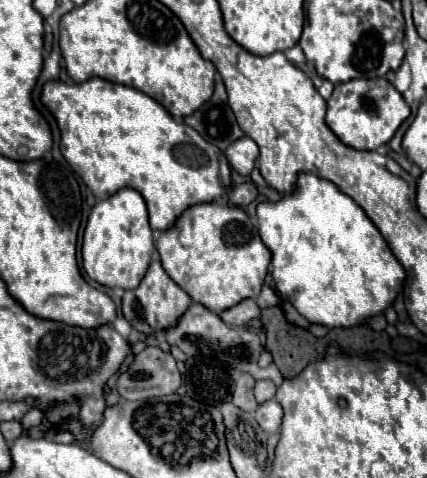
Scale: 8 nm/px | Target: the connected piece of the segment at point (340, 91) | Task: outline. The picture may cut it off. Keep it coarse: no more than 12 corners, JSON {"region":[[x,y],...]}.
{"region":[[386,78],[334,86],[326,124],[344,144],[390,142],[410,106]]}

